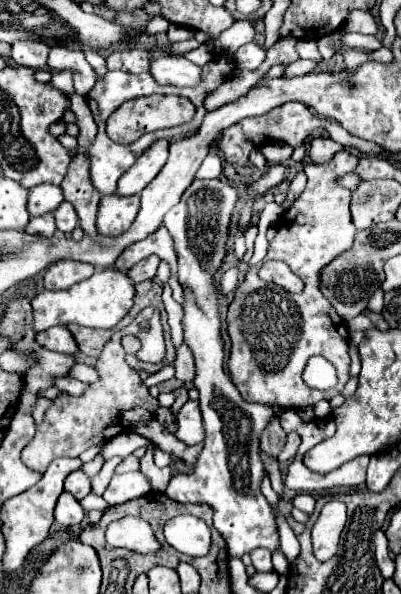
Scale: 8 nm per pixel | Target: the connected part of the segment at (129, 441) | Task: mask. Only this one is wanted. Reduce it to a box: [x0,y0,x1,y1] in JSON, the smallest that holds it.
[101,431,149,459]

